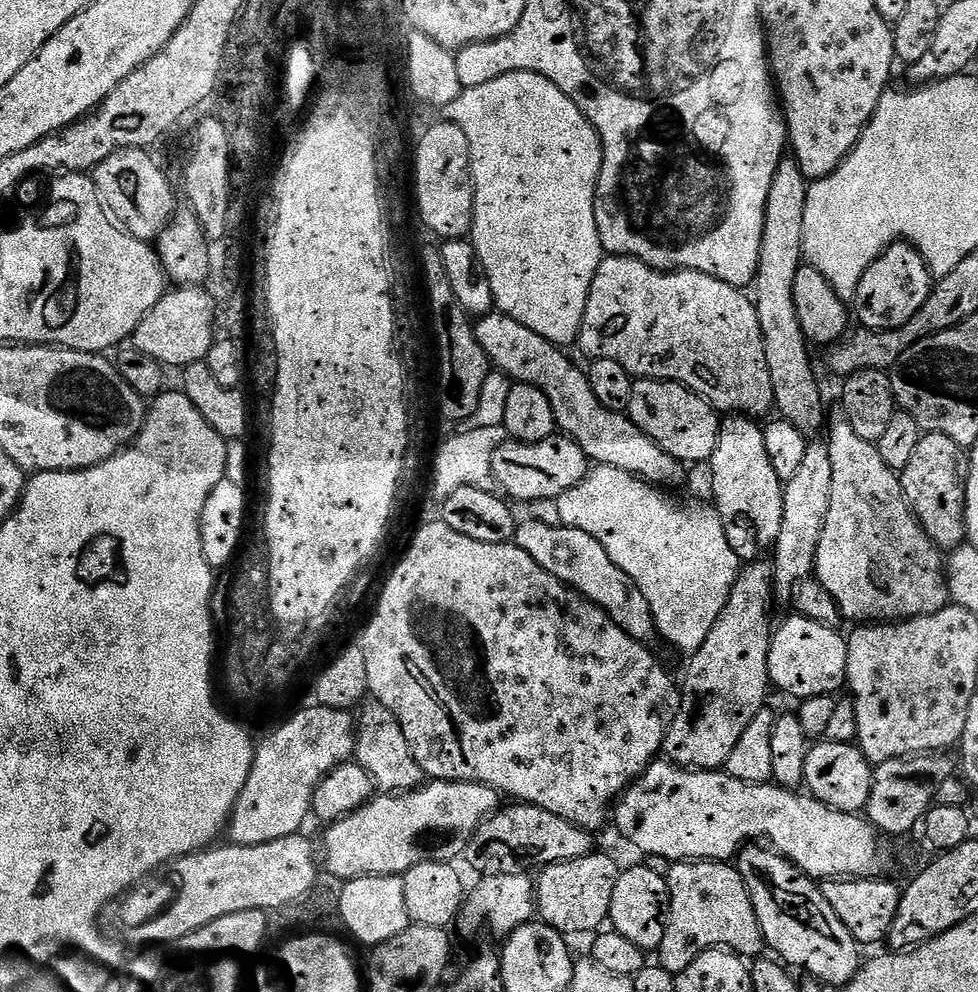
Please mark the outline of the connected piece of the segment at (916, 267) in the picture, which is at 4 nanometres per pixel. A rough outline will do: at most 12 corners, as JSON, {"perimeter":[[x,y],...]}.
{"perimeter":[[891,244],[862,274],[859,327],[906,326],[930,298],[915,246]]}

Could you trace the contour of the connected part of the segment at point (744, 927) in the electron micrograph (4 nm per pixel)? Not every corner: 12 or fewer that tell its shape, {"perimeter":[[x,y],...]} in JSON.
{"perimeter":[[676,862],[658,963],[678,974],[707,948],[761,955],[739,868]]}

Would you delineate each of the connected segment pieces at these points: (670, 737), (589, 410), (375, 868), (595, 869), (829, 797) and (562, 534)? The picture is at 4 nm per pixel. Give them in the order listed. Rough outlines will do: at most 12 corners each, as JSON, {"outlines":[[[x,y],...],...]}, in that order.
{"outlines":[[[771,563],[691,653],[663,755],[720,770],[769,703]],[[495,310],[474,327],[491,367],[543,390],[589,461],[653,486],[685,465],[606,410],[563,347]],[[487,784],[376,794],[324,836],[340,882],[455,861],[501,807]],[[600,850],[547,865],[539,919],[573,938],[609,923],[621,871]],[[855,743],[809,747],[803,787],[834,810],[868,806],[874,765]],[[524,518],[514,543],[606,610],[658,633],[650,602],[586,530]]]}

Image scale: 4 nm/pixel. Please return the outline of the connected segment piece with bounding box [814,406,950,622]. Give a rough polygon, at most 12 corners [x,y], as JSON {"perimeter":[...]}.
{"perimeter":[[843,407],[815,579],[845,621],[950,603],[946,560]]}

